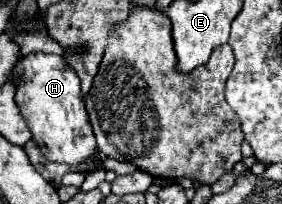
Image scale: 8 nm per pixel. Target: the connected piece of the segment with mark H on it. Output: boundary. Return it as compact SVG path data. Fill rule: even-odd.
M28 54L24 56L16 70L24 78L16 88L16 104L32 132L32 140L38 144L46 160L76 166L78 172L88 174L92 170L102 170L104 162L98 158L96 138L90 126L90 118L80 94L80 80L72 68L66 66L66 60L56 54Z

